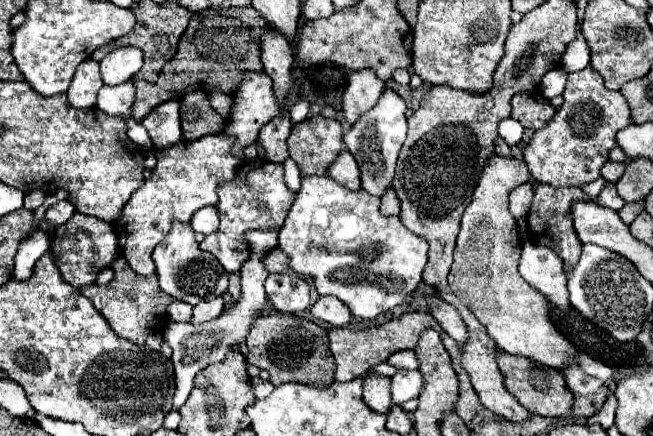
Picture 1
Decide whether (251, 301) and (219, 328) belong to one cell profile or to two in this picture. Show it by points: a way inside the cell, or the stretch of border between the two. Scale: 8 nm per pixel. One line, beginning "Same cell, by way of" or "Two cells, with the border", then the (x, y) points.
Same cell, by way of (236, 317)

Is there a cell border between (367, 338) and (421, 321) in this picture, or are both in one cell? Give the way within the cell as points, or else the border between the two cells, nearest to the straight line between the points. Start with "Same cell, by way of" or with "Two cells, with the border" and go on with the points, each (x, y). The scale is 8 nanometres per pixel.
Same cell, by way of (388, 345)

